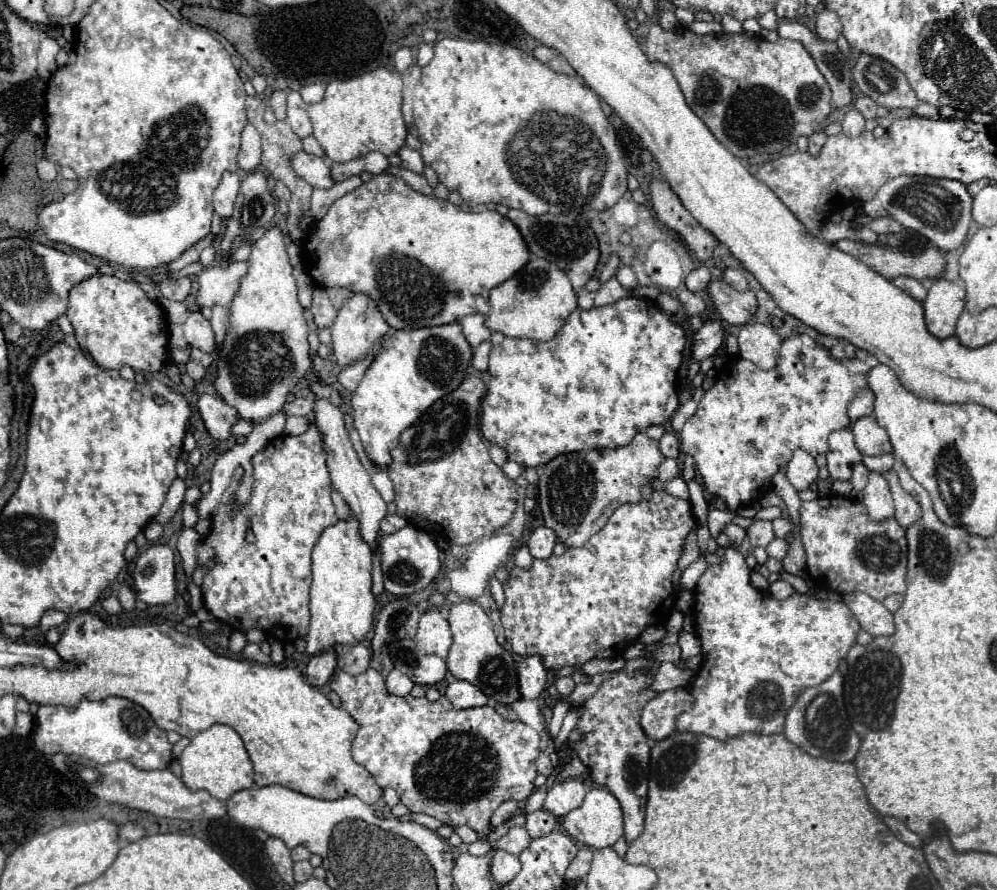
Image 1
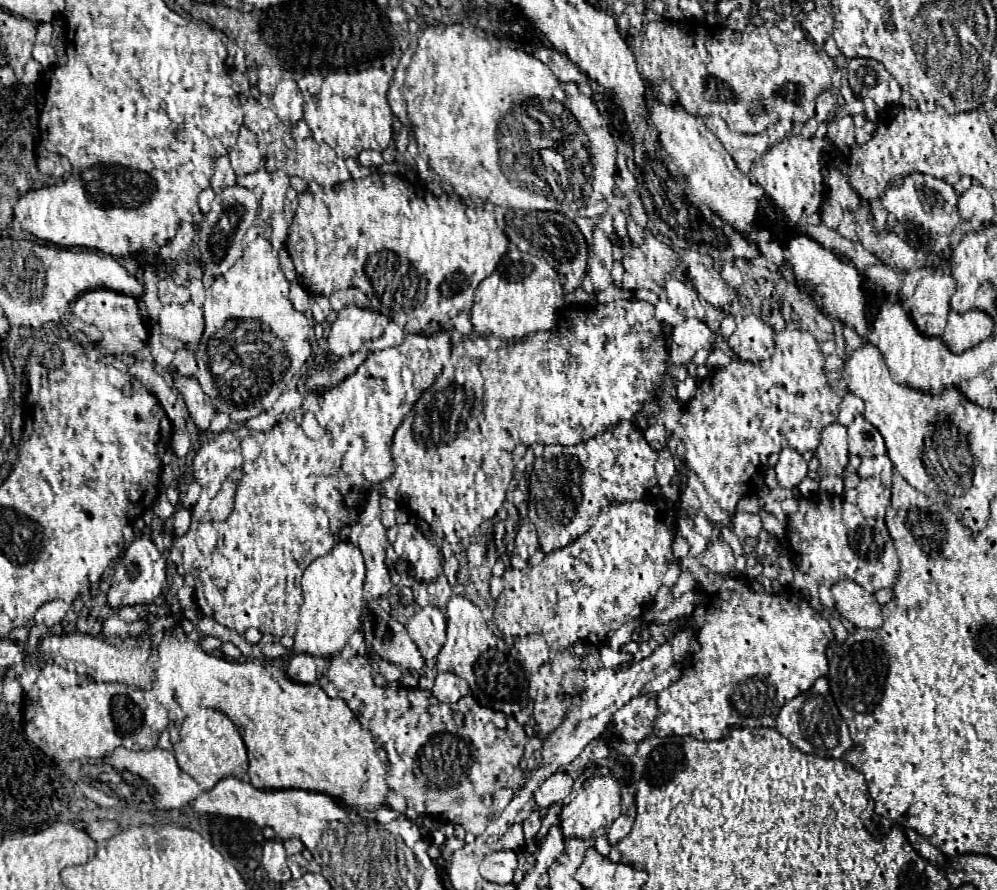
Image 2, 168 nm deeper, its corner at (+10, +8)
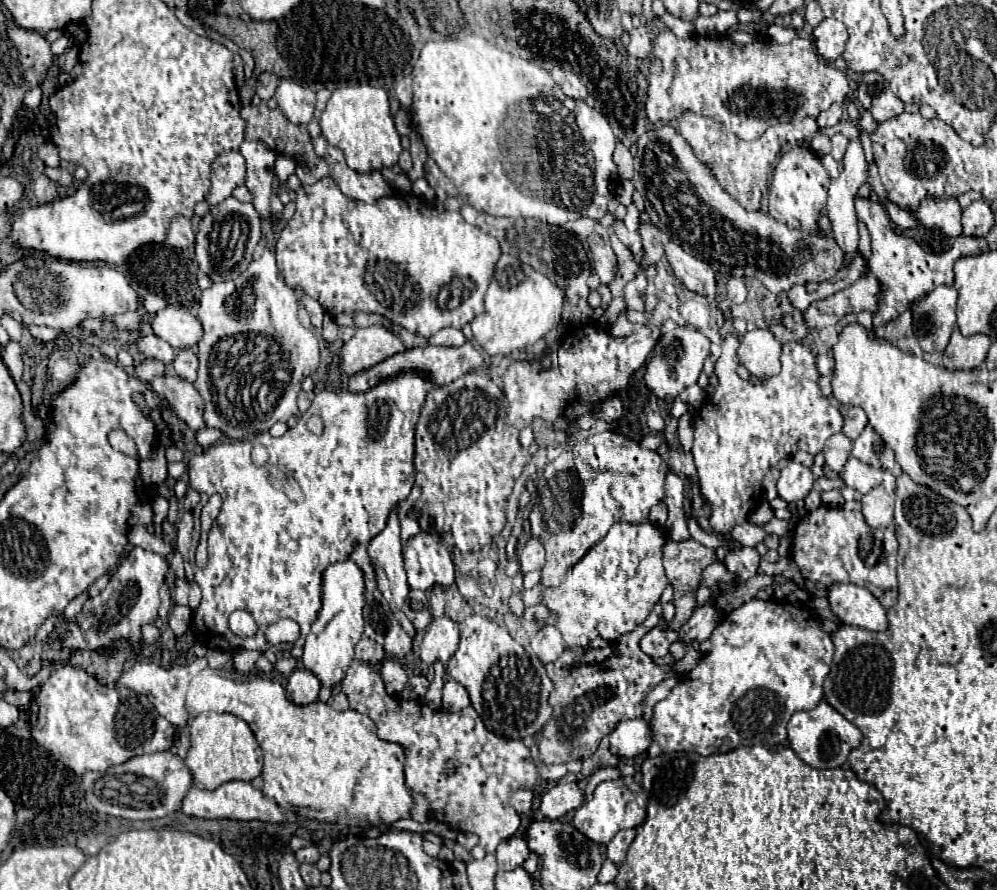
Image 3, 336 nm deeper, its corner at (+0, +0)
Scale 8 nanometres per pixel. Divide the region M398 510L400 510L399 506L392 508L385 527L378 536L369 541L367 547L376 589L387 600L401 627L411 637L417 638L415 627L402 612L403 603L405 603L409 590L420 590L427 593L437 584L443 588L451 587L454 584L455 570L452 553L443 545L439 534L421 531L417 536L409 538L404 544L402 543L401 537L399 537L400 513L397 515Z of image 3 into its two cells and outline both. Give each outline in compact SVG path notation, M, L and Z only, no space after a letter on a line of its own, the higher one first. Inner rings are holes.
M399 506L393 507L388 515L388 519L385 527L378 534L369 541L368 553L371 558L371 565L373 569L373 577L376 583L376 589L379 590L380 594L385 597L388 605L390 606L395 618L401 624L401 627L406 630L411 637L417 638L415 627L412 626L412 622L408 620L405 613L402 612L403 603L408 596L410 586L407 582L406 571L404 567L404 558L402 555L403 543L400 536L400 513L397 515L397 511L400 510Z
M421 531L403 544L402 555L410 589L427 593L437 584L443 588L454 584L452 553L439 534Z

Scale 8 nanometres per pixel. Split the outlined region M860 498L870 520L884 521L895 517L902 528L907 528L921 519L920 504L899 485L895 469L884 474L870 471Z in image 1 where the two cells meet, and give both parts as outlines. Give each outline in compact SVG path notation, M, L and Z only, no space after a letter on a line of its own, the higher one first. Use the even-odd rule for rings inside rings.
M895 469L885 472L884 478L888 480L888 485L890 485L892 498L894 500L895 521L898 522L902 528L912 526L921 519L920 504L899 485Z
M870 471L860 498L866 506L870 520L884 521L894 517L894 500L884 474Z

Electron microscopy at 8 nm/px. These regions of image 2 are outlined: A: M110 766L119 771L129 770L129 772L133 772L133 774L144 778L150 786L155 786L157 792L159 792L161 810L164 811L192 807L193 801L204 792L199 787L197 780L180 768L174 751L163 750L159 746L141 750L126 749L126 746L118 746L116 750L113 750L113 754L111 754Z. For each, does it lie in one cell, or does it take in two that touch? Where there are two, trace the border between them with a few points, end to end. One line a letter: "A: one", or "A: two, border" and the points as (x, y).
A: one

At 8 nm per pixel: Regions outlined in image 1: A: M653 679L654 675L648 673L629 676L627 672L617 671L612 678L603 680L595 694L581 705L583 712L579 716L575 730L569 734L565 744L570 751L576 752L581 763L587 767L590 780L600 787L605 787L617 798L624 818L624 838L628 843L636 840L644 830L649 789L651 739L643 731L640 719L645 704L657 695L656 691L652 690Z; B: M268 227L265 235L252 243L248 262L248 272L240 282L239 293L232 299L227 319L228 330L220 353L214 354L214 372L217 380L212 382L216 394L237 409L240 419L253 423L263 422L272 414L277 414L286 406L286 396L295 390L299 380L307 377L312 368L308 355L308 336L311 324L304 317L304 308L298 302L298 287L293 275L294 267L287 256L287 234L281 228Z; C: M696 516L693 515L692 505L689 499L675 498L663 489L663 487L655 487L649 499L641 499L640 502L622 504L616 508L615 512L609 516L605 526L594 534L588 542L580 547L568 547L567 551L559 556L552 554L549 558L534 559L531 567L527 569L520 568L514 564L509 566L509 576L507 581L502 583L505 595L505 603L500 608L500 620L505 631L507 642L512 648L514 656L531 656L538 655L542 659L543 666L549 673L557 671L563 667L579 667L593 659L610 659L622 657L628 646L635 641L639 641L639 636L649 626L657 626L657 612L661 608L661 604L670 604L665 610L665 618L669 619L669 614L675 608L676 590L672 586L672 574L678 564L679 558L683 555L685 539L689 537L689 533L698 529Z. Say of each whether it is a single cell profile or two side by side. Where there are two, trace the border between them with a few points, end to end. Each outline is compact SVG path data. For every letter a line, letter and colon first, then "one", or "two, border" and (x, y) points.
A: one
B: one
C: one

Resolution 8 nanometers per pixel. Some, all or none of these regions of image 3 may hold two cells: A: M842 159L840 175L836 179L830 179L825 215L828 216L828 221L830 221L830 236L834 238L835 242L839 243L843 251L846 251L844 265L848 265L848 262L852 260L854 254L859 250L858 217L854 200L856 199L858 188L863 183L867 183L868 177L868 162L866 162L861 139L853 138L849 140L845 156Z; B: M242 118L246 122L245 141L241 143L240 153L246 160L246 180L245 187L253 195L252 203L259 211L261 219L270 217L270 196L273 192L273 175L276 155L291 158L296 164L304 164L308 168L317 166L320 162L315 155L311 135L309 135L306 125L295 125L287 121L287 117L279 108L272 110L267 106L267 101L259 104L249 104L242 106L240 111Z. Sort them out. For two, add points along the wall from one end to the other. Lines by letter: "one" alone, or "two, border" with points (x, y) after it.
A: one
B: two, border (245, 139), (262, 141), (276, 154)

